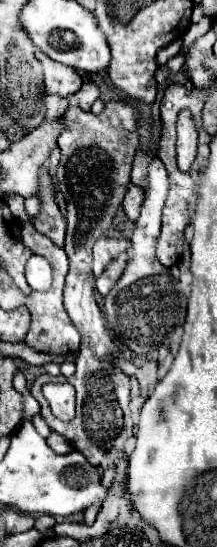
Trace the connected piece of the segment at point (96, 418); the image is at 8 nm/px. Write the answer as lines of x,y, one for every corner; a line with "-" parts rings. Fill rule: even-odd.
70,102
66,110
66,128
58,136
58,146
62,150
62,160
58,166
58,182
60,192
68,202
66,210
66,254
70,258
70,272
66,276
64,288
64,308
82,336
76,374
70,378
42,374
34,380
30,392
42,406
42,418
46,424
64,436
92,466
100,468
116,468
118,460
124,456
124,444
134,436
134,424
130,418
130,378
122,374
118,368
110,364
110,356
118,352
114,346
100,306
94,298
94,274
92,274
92,246
112,224
112,214
116,214
118,204
124,198
126,186
130,182
130,170
134,152
138,148
136,120
138,114
132,106
116,104
116,124
112,124
110,116
100,114
94,116
90,112
82,112
76,102
-
46,382
68,382
76,388
76,418
72,422
60,422
48,408
46,398
42,396
42,386

